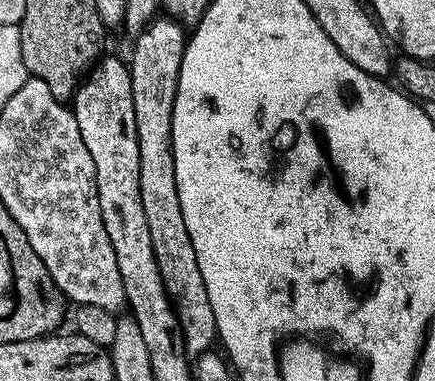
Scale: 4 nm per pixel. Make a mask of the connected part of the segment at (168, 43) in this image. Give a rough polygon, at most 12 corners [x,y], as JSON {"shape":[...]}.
{"shape":[[155,18],[130,60],[140,193],[187,358],[217,338],[171,141],[186,33]]}

